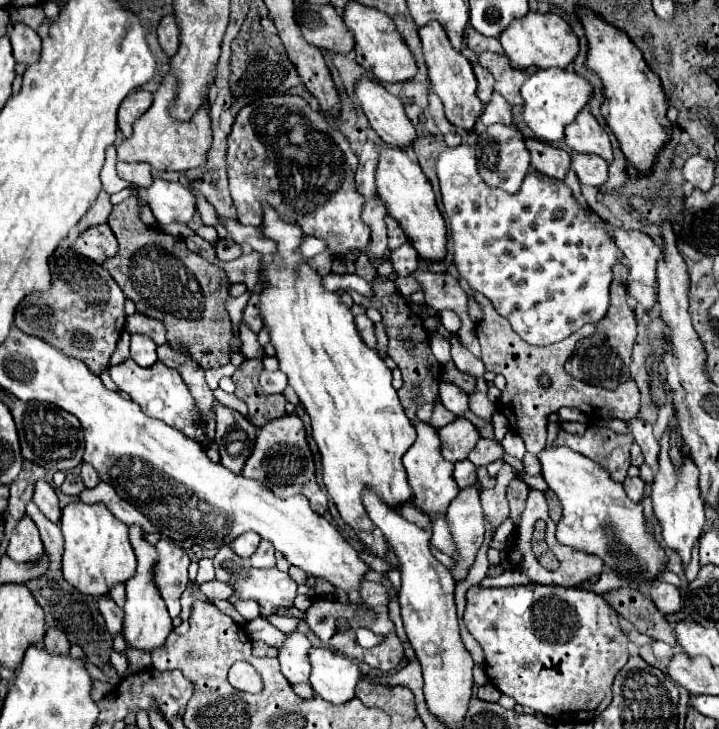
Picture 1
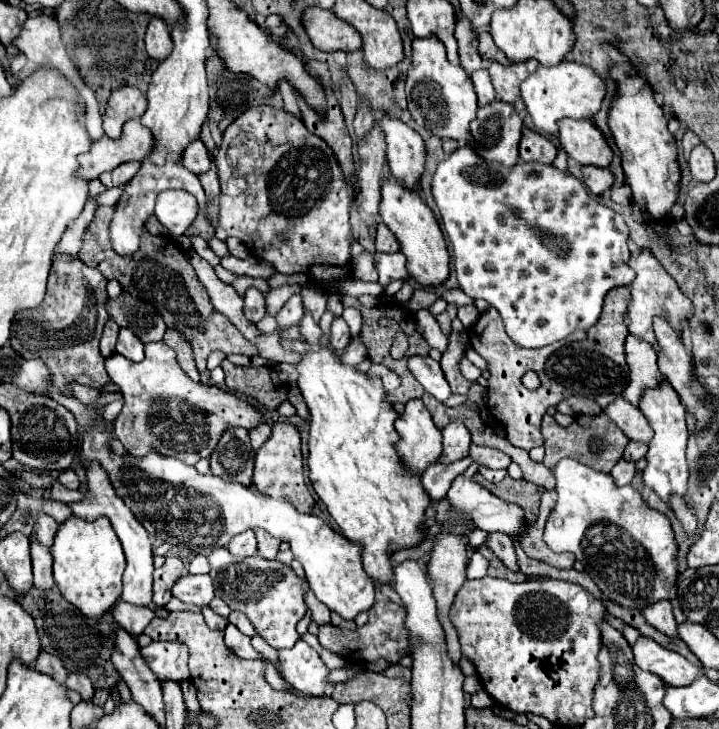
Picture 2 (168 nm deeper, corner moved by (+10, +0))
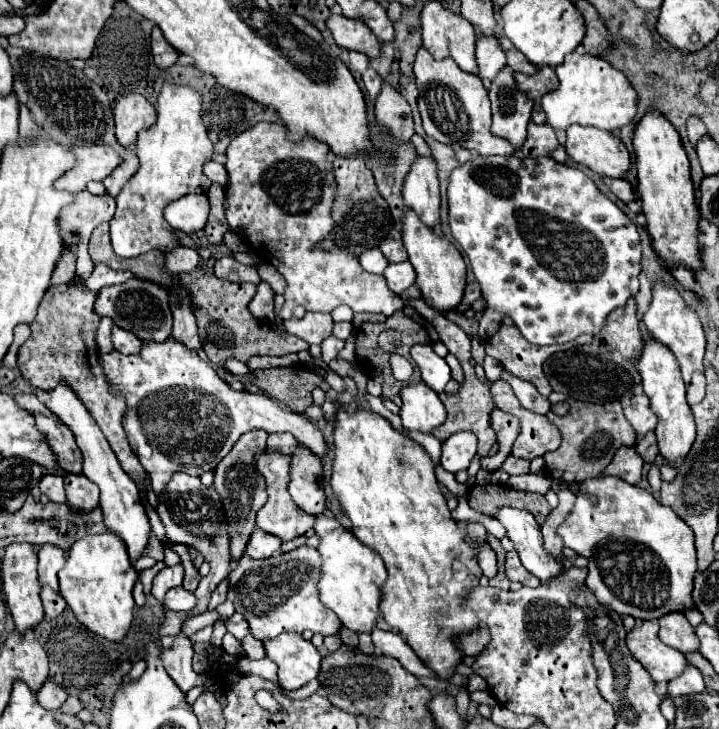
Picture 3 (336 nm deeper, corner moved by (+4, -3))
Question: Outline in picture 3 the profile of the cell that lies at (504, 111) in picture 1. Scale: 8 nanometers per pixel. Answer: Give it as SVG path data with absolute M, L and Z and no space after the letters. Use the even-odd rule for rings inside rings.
M499 34L477 36L477 62L481 80L493 80L497 72L507 64L503 50L499 48Z

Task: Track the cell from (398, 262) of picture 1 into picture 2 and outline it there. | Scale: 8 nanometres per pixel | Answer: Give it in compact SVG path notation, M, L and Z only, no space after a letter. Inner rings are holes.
M373 253L375 255L375 269L379 273L379 283L387 285L395 279L407 279L409 273L405 269L405 255L397 253Z

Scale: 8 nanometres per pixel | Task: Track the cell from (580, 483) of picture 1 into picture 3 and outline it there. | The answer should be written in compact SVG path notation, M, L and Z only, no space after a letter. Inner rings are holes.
M613 476L585 480L579 484L579 490L597 496L597 504L593 506L585 496L577 496L571 516L559 526L559 534L563 536L567 548L589 560L589 576L585 584L591 592L595 592L597 600L615 612L631 614L637 620L661 618L669 612L695 608L695 602L691 600L693 576L697 572L693 530L679 516L675 516L671 508L659 504L649 492Z

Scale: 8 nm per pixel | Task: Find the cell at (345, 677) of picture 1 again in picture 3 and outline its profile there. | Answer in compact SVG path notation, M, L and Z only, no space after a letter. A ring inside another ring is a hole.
M289 632L263 640L265 654L277 664L277 680L283 690L297 690L317 678L321 654L301 634Z

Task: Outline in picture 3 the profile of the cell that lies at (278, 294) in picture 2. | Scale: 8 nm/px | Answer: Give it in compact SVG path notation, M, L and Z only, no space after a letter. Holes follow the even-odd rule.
M259 122L253 128L241 132L227 148L227 172L229 172L229 190L227 190L227 222L231 232L247 240L249 248L263 260L275 266L287 280L285 304L279 312L281 320L293 316L295 306L305 306L309 312L333 312L337 306L347 304L353 312L373 312L391 316L397 310L403 310L403 300L387 288L383 276L369 274L361 268L359 260L351 254L333 254L325 250L315 250L313 246L321 242L333 230L331 206L335 202L335 174L331 164L331 154L327 144L317 140L289 142L285 136L285 126L277 122Z

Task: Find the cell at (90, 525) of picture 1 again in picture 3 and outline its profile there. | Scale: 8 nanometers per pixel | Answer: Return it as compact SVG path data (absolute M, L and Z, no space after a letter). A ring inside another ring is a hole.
M113 532L77 540L69 550L65 568L59 572L61 596L67 600L77 620L109 642L121 642L133 624L135 600L131 592L135 580L137 572L131 568L127 548Z

